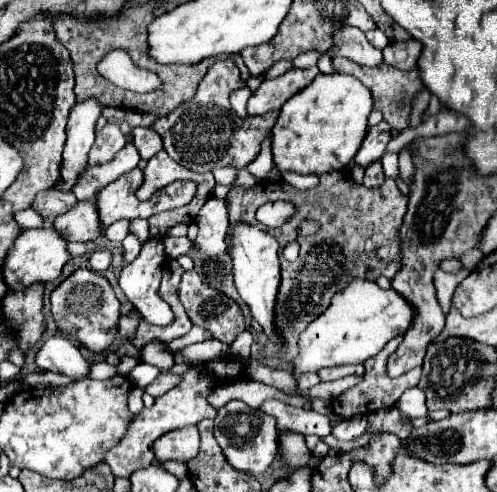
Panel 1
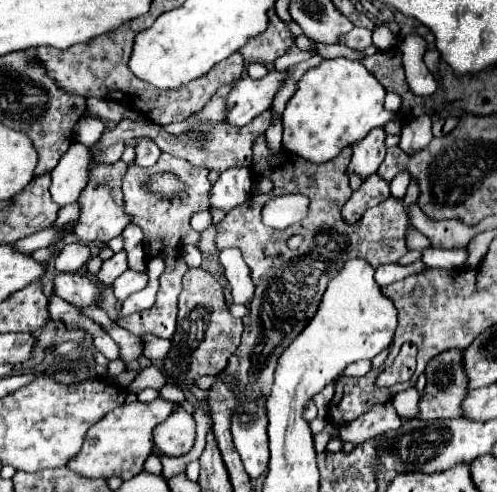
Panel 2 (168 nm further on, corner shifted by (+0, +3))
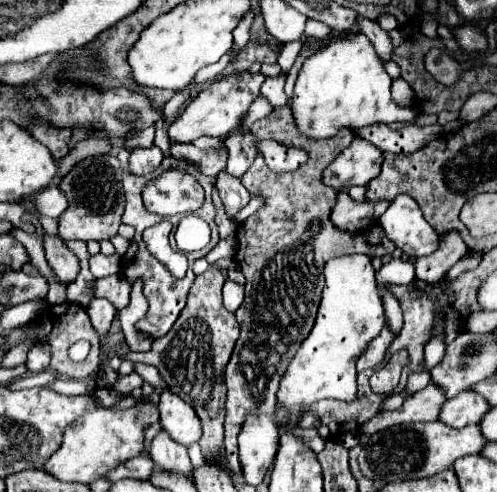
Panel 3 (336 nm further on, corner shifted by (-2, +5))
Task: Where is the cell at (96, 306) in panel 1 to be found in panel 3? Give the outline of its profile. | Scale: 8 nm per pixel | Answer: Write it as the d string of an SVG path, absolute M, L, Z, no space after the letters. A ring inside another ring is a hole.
M45 235L45 257L47 263L53 267L53 271L57 273L57 277L69 285L75 281L77 273L79 273L79 265L77 265L77 257L65 247L63 239L53 237L53 235Z

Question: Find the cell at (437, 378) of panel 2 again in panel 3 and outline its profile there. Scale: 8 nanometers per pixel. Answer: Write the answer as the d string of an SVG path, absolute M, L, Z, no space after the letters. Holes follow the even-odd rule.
M433 381L419 393L411 395L405 399L401 409L387 411L381 415L375 415L371 421L363 423L359 427L359 433L371 435L375 431L387 429L391 425L399 423L415 423L415 421L437 421L439 419L439 409L447 401L447 395L443 395L443 389L439 389Z

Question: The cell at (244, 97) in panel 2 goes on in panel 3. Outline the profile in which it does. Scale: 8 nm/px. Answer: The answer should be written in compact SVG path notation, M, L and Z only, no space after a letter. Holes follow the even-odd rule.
M249 71L233 73L233 75L227 75L219 81L215 81L205 91L201 91L185 107L185 111L173 121L173 125L169 127L169 137L179 143L189 143L201 135L227 137L227 133L231 133L235 127L239 127L243 123L243 119L247 117L249 105L251 105L251 101L255 101L255 97L259 97L259 89L261 89L263 81L265 81L263 73L251 75Z

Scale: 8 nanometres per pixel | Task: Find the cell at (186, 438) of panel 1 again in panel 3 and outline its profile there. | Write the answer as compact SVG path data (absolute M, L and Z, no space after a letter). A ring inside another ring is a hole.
M169 391L161 393L159 423L161 429L167 431L169 437L173 437L179 445L189 447L193 443L199 443L201 423L195 409L191 409L191 405Z

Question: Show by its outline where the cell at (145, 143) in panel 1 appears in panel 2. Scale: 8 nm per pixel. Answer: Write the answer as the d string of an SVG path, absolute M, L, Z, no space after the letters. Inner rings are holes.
M151 139L139 141L137 147L135 147L135 151L137 151L135 165L139 165L139 167L151 167L151 165L155 165L157 159L159 159L159 155L161 155L161 149Z

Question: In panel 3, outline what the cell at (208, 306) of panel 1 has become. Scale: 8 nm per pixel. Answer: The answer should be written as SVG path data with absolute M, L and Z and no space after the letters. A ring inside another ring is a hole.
M209 267L203 275L197 275L191 285L191 293L187 295L187 305L185 305L183 313L179 315L179 319L175 321L175 325L171 327L171 331L165 337L155 339L151 351L147 351L147 353L129 353L129 355L121 356L122 361L143 361L143 363L151 363L159 369L159 373L161 373L163 381L167 383L167 387L171 389L171 393L183 397L183 401L187 401L197 411L201 425L203 425L203 435L199 439L203 455L205 457L219 457L219 461L227 461L225 449L223 449L223 421L225 421L223 369L233 353L235 341L239 339L239 323L235 321L235 313L227 311L221 303L223 283L225 283L225 277L217 267Z

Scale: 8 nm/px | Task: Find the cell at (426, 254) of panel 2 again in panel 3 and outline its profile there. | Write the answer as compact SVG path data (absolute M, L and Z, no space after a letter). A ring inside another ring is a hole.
M399 195L381 215L387 237L409 257L423 257L437 251L437 233L429 223L421 223L421 209L409 195Z

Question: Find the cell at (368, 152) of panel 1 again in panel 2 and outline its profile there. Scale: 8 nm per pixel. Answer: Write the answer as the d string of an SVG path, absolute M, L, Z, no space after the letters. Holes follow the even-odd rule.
M373 129L369 131L361 141L353 143L353 155L347 167L349 175L359 175L361 179L367 179L369 175L373 175L379 165L383 163L385 157L385 131L383 129Z

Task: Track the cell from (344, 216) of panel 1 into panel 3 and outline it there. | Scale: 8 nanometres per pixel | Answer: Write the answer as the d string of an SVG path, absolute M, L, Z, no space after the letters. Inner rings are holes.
M279 107L251 127L257 139L275 139L281 145L307 151L309 159L293 173L275 173L267 167L263 155L257 155L251 169L243 175L241 183L249 193L261 193L265 205L247 217L237 227L237 253L235 263L239 263L245 275L245 301L237 309L235 317L241 325L241 337L233 349L233 355L225 369L227 385L227 417L225 417L225 449L227 463L231 471L241 475L241 465L237 457L237 433L247 413L275 413L275 393L281 375L285 373L291 357L297 353L303 339L313 329L317 307L321 303L321 291L325 285L323 267L329 259L351 253L365 253L367 257L383 257L395 251L395 245L387 241L379 221L373 221L369 229L349 233L333 225L329 219L335 207L337 189L327 189L323 185L323 169L355 139L351 129L341 129L335 137L327 141L315 141L299 135L291 109Z

